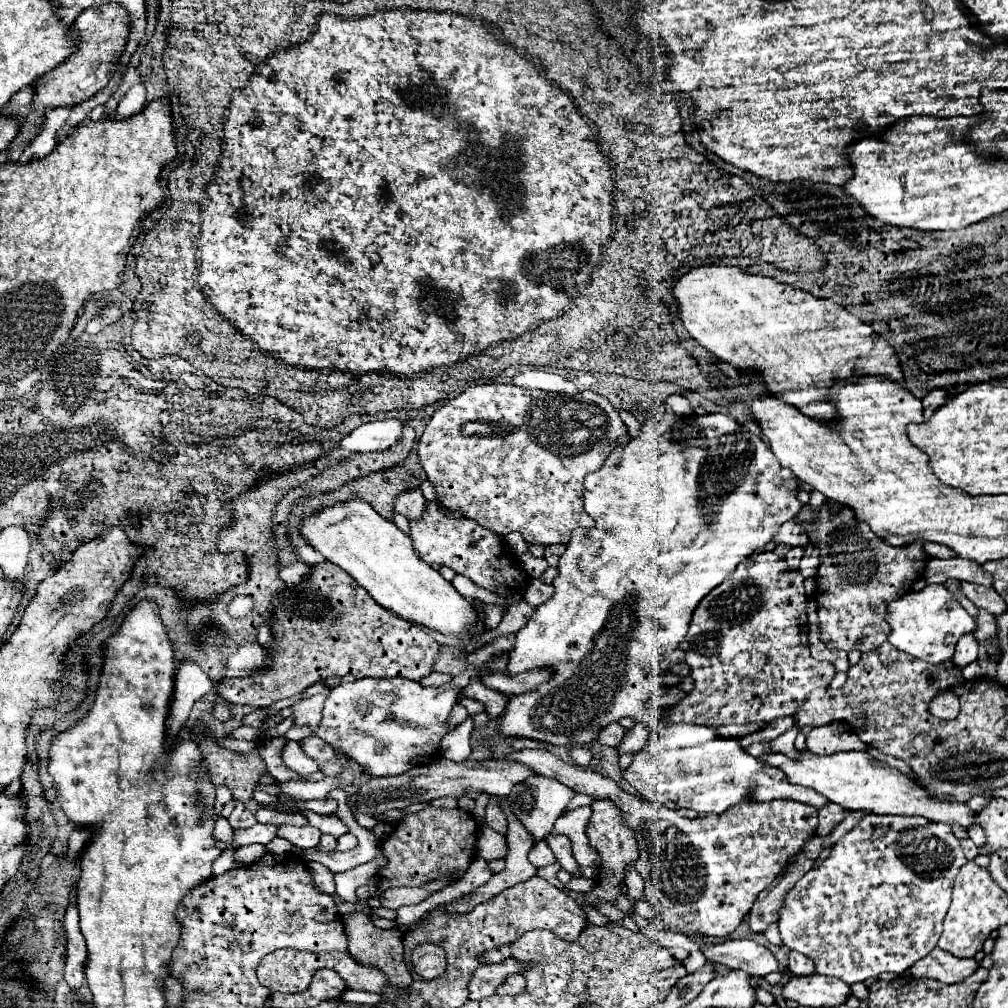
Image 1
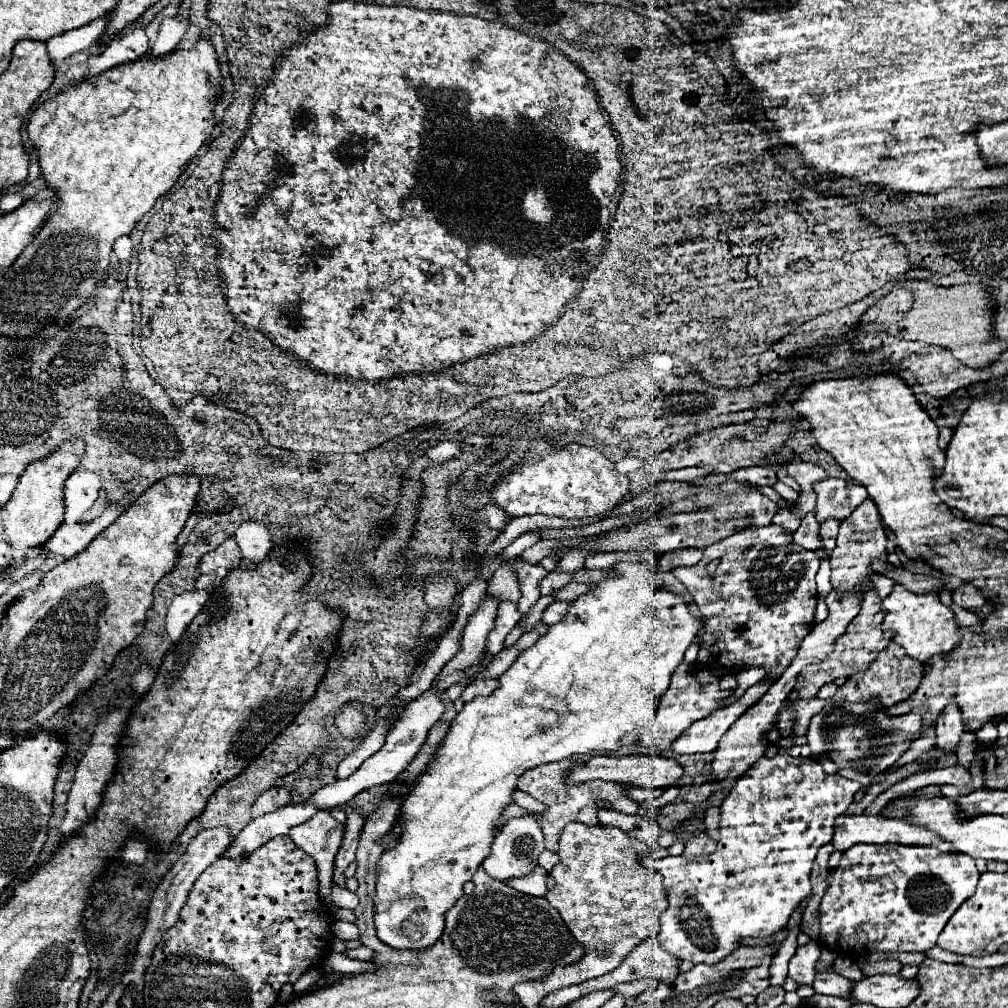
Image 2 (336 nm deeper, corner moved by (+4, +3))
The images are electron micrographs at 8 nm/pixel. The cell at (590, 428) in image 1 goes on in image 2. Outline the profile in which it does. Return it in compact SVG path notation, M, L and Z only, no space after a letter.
M544 429L534 431L534 441L532 447L518 459L518 463L506 471L502 471L500 479L496 481L494 489L490 491L490 499L506 511L510 517L524 517L524 515L548 515L548 517L564 517L564 519L584 519L584 517L594 517L602 515L610 509L616 507L616 503L628 493L630 479L620 473L614 463L604 457L598 449L590 445L560 445L560 437L550 437Z

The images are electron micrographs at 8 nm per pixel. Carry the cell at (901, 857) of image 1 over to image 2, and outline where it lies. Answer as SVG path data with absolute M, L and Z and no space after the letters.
M858 843L844 851L840 865L828 873L828 887L818 909L818 943L850 959L874 953L928 951L936 945L936 939L952 917L952 911L956 911L956 907L960 907L960 903L964 903L964 899L968 899L976 889L978 875L974 859L964 853L942 853L938 847L924 845L886 843L884 847L872 847Z

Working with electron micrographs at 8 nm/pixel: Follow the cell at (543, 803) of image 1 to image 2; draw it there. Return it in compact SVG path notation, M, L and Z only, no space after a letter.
M522 815L516 819L510 819L502 831L496 835L494 843L492 843L492 851L490 855L484 859L484 869L490 877L498 879L498 881L506 881L512 877L524 877L528 875L534 865L538 855L544 851L544 835L542 835L542 827L540 827L540 819L536 815Z

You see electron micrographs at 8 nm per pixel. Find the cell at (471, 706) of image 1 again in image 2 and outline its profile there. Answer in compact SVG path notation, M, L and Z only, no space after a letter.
M512 559L508 563L510 563L512 571L518 575L518 585L520 585L520 591L522 591L522 597L516 603L518 605L518 611L520 611L520 615L526 615L528 609L540 599L538 583L548 573L540 565L530 565L530 563L524 563L520 559Z

